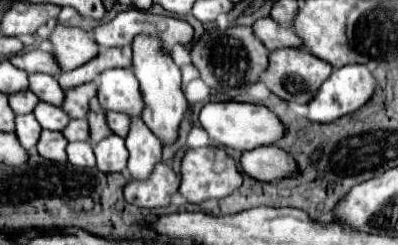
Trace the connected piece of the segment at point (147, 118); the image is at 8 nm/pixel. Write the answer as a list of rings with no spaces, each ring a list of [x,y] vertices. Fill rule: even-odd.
[[[137,36],[133,42],[133,72],[141,82],[141,92],[145,100],[145,110],[141,120],[147,128],[161,140],[161,144],[173,144],[179,138],[179,126],[189,112],[189,102],[181,90],[181,70],[171,60],[169,54],[163,52],[159,40],[153,36]]]

